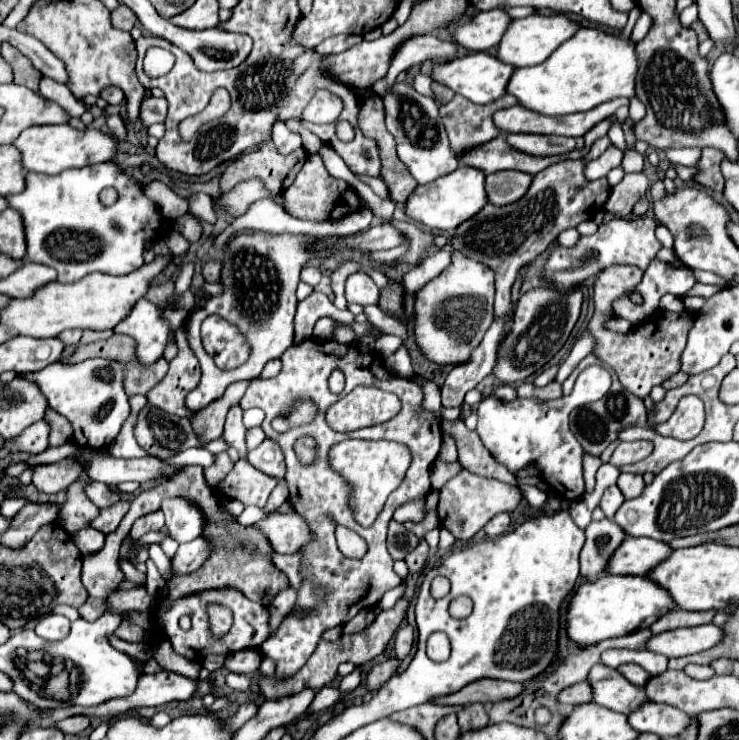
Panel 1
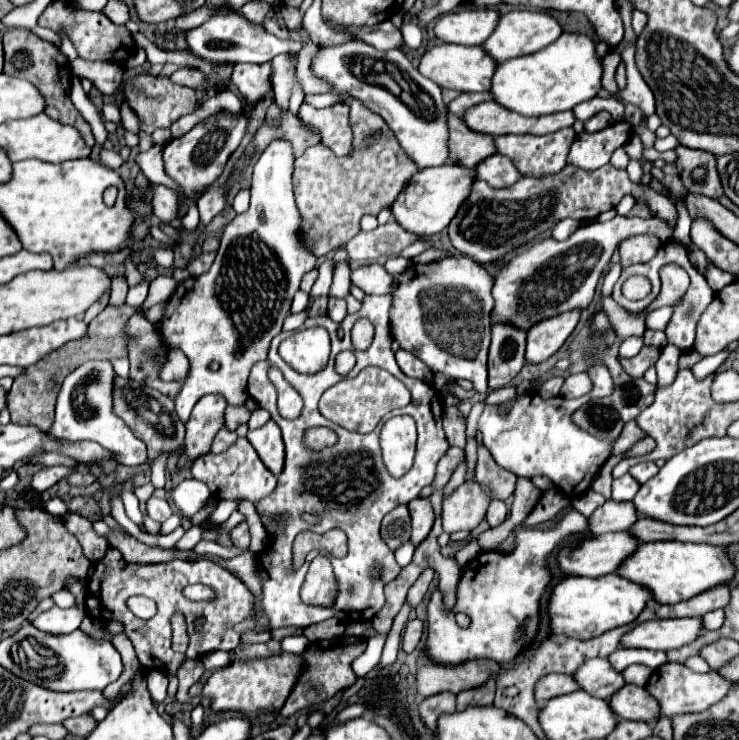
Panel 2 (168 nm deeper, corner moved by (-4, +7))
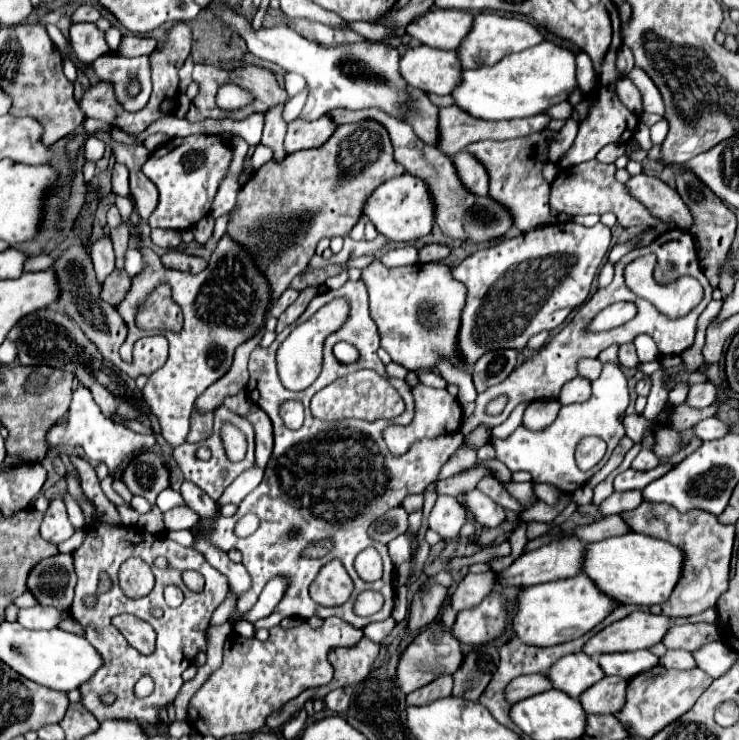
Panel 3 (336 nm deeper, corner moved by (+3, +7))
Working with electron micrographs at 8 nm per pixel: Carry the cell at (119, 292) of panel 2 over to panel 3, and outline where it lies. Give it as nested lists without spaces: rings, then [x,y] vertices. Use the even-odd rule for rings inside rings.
[[[121,223],[121,227],[117,227],[117,229],[111,229],[111,241],[113,241],[113,249],[115,249],[115,269],[123,269],[125,251],[127,251],[127,243],[129,243],[129,231],[127,231],[125,223]]]

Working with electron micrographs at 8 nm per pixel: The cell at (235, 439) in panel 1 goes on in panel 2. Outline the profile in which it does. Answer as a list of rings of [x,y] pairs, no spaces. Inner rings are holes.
[[[274,139],[258,157],[252,169],[252,199],[248,211],[234,217],[224,229],[220,249],[208,273],[182,281],[172,297],[168,299],[162,319],[156,323],[162,337],[160,357],[168,355],[170,349],[180,349],[190,361],[190,373],[174,397],[174,409],[182,423],[188,421],[192,407],[206,393],[222,393],[230,405],[242,405],[248,399],[246,381],[254,363],[266,361],[268,343],[280,333],[282,323],[290,311],[294,293],[300,287],[304,273],[314,269],[316,257],[300,243],[300,213],[292,195],[292,171],[294,153],[288,139]]]

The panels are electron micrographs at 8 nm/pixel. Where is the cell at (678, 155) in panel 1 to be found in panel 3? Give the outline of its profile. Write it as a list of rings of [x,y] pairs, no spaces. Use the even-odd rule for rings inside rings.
[[[639,123],[639,127],[637,127],[637,131],[635,131],[633,137],[637,139],[637,143],[639,143],[645,151],[649,151],[649,149],[653,147],[653,141],[651,141],[651,137],[649,137],[649,127],[647,127],[645,123]]]

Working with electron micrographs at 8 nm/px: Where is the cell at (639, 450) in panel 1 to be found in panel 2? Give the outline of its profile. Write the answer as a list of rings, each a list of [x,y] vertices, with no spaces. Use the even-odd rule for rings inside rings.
[[[646,437],[646,439],[642,439],[642,441],[638,441],[630,451],[628,451],[628,457],[636,457],[636,455],[646,455],[646,453],[650,453],[652,449],[656,447],[656,441],[652,439],[652,437]]]

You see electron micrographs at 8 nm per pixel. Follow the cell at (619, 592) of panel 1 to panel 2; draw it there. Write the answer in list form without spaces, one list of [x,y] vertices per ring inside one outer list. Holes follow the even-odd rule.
[[[608,573],[596,579],[566,577],[552,589],[546,611],[554,635],[566,635],[572,639],[592,639],[612,627],[632,623],[650,599],[650,591],[646,591],[644,587],[636,587],[636,583],[620,579],[620,575],[616,573]]]

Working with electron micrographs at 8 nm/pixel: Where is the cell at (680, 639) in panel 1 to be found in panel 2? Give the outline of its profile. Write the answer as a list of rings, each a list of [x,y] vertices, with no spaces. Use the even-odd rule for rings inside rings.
[[[652,619],[636,625],[620,639],[620,647],[632,649],[678,649],[692,643],[702,629],[700,619]]]

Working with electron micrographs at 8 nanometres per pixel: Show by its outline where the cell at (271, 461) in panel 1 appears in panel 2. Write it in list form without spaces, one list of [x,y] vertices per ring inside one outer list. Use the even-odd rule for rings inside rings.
[[[268,421],[264,427],[248,431],[246,437],[256,447],[264,465],[274,475],[280,475],[284,467],[284,443],[280,439],[280,427],[274,421]]]

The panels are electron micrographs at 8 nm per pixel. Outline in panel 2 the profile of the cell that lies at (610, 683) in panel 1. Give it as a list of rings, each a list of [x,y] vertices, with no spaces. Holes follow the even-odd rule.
[[[600,657],[584,661],[576,669],[574,679],[582,691],[600,699],[608,699],[612,691],[618,691],[624,685],[622,673],[618,673],[608,659],[600,659]]]

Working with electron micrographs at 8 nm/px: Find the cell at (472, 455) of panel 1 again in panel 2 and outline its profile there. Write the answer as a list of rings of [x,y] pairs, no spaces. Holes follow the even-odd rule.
[[[478,445],[478,465],[476,465],[476,481],[484,487],[484,491],[492,499],[506,501],[514,493],[516,475],[504,471],[496,461],[488,455],[488,449]]]

